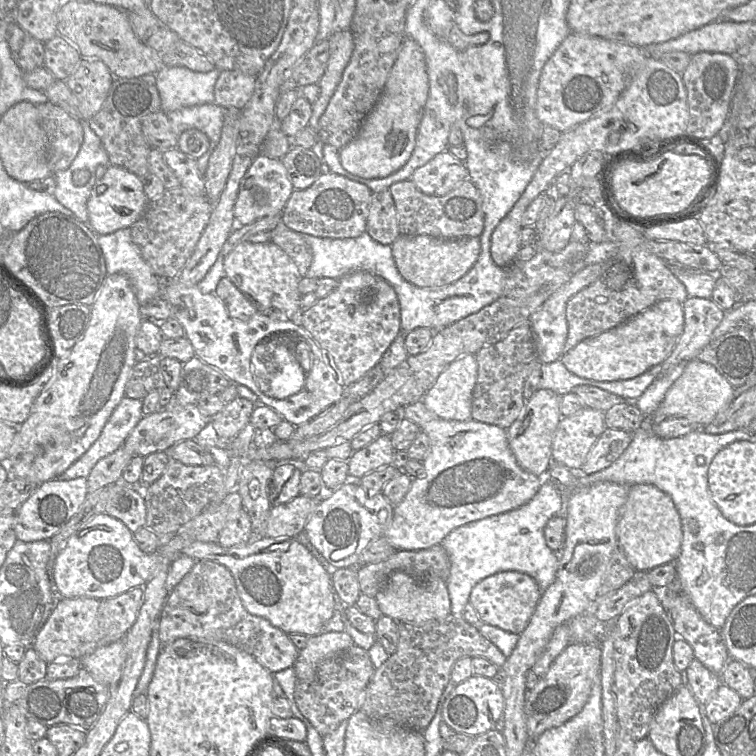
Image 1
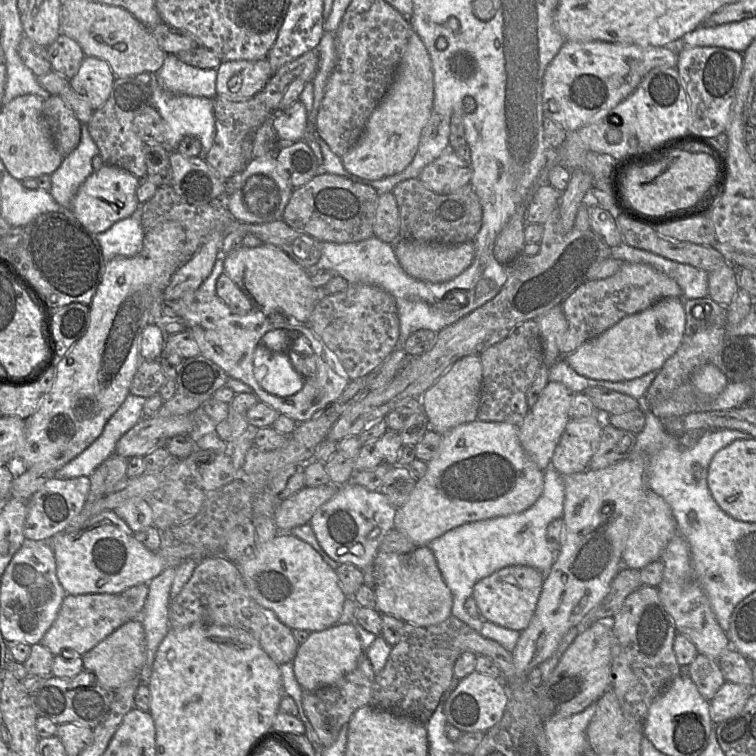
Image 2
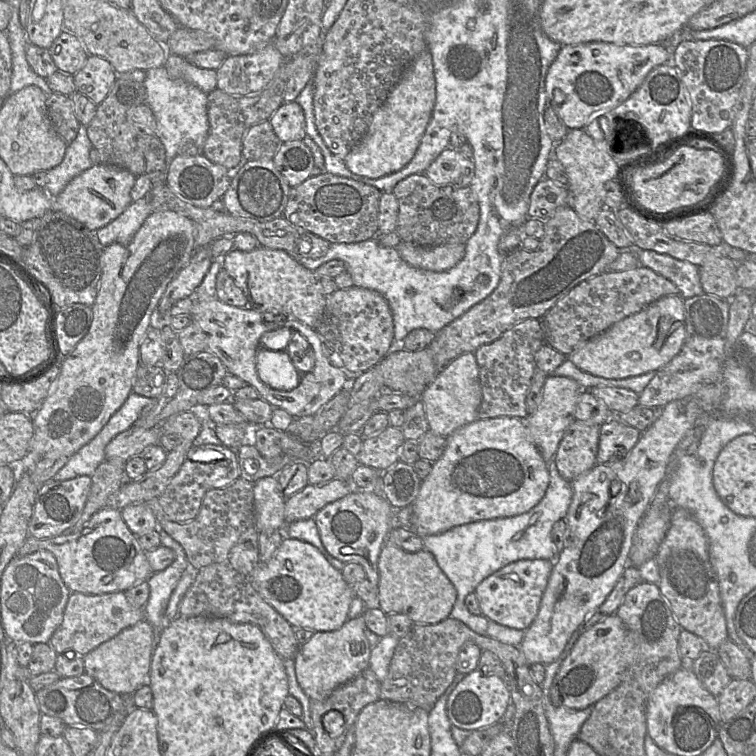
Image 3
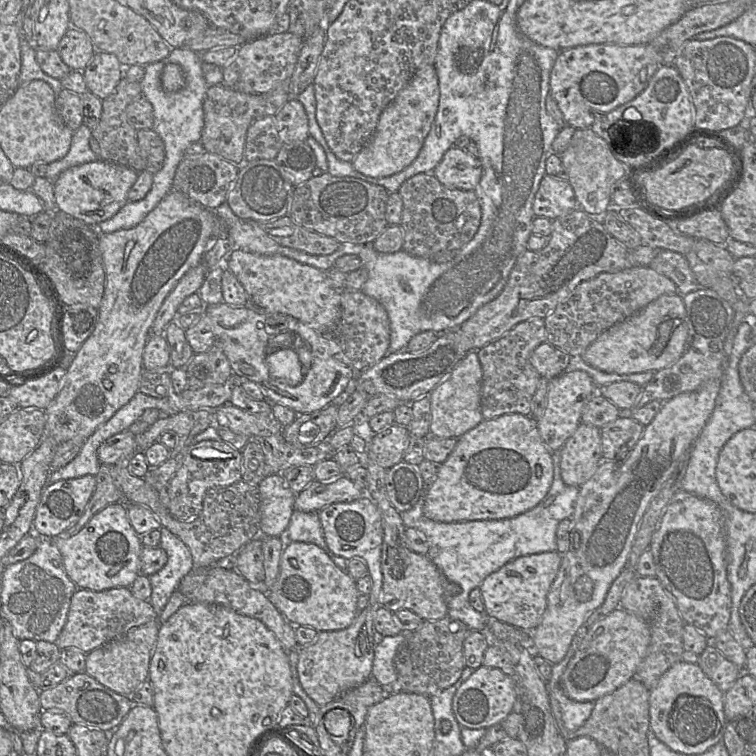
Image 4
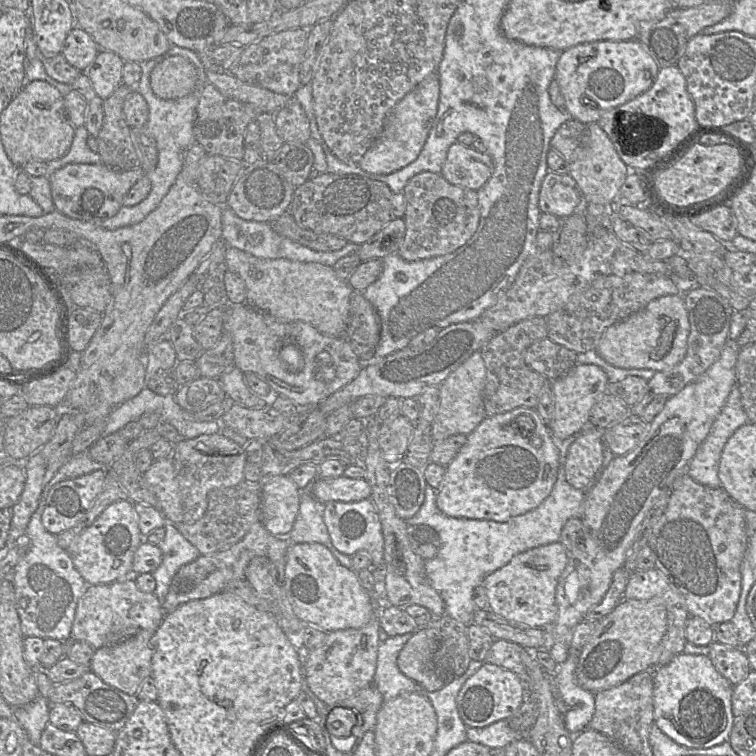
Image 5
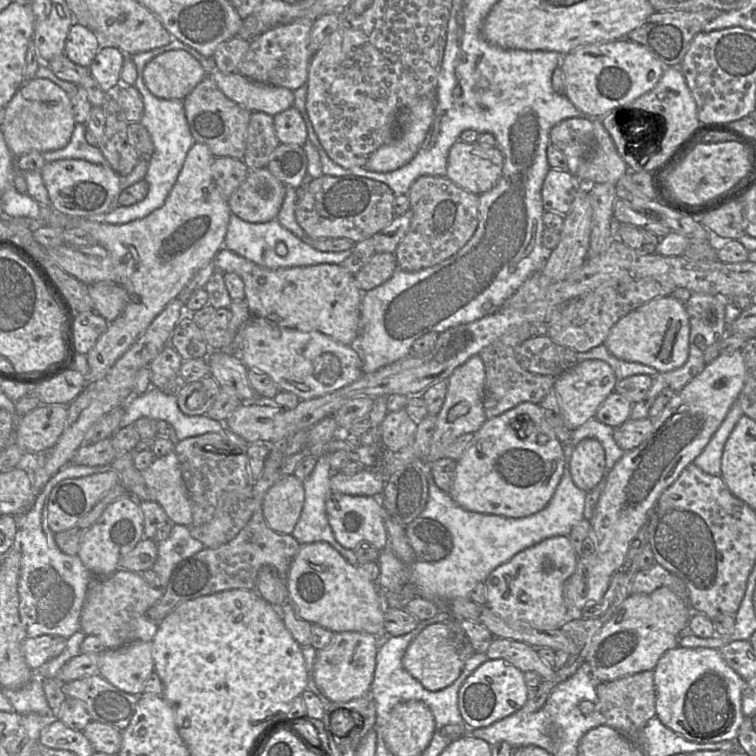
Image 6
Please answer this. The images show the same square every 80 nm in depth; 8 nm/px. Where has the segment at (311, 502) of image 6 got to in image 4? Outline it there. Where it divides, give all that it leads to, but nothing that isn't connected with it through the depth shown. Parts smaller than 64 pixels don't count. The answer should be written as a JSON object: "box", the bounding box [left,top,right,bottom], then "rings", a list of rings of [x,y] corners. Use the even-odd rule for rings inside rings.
{"box":[285,510,347,571],"rings":[[[294,510],[285,532],[287,542],[312,543],[320,547],[341,570],[347,571],[347,560],[334,554],[327,546],[318,512],[301,512]]]}

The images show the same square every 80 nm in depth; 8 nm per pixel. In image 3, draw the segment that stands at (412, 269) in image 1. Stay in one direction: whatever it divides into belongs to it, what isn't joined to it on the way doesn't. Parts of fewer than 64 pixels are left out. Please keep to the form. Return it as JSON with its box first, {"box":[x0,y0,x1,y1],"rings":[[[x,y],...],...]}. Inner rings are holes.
{"box":[396,241,465,272],"rings":[[[401,241],[396,250],[414,268],[444,272],[456,266],[465,255],[465,244],[425,247]]]}

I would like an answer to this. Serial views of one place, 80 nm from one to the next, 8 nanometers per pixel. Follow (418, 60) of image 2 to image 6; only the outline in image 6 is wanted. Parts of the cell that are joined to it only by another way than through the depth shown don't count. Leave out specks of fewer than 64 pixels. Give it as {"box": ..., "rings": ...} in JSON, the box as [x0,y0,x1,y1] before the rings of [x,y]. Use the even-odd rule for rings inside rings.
{"box":[366,95,435,173],"rings":[[[435,95],[422,97],[416,104],[399,115],[399,135],[390,143],[373,152],[366,170],[386,173],[397,170],[409,163],[421,148],[433,122]]]}

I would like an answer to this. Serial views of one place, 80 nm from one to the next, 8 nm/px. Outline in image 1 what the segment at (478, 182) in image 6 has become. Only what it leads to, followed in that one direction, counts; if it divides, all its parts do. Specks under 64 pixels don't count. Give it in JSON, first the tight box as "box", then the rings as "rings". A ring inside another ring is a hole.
{"box":[409,150,470,196],"rings":[[[446,150],[417,168],[409,179],[424,194],[443,196],[470,178],[465,162]]]}

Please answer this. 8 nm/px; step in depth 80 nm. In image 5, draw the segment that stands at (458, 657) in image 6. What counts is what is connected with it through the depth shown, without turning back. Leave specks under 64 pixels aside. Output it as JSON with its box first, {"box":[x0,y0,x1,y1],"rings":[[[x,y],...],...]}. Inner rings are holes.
{"box":[397,628,446,692],"rings":[[[423,628],[405,643],[397,658],[399,670],[428,692],[437,691],[446,684],[442,671],[433,661],[438,646],[436,631]]]}

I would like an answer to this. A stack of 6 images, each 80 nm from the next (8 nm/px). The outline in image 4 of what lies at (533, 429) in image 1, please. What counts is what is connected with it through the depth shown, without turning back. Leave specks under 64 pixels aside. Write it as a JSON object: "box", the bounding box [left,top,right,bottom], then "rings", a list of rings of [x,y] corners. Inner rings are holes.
{"box":[536,370,598,452],"rings":[[[581,370],[564,371],[548,381],[545,409],[542,416],[536,420],[540,437],[551,452],[559,450],[574,433],[581,423],[584,406],[597,391],[598,386],[592,378]]]}

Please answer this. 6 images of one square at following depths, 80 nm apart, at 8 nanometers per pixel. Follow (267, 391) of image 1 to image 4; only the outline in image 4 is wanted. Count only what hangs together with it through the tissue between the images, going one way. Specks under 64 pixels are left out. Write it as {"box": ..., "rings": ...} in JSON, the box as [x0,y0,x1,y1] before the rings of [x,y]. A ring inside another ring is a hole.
{"box":[266,348,309,386],"rings":[[[290,348],[270,352],[266,363],[273,378],[290,386],[299,385],[309,370],[300,364],[297,353]]]}

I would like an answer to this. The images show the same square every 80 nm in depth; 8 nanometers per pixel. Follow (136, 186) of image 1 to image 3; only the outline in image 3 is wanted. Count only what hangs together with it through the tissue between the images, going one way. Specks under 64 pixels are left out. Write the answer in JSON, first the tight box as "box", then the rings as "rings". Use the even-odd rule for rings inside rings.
{"box":[55,163,136,231],"rings":[[[99,163],[73,178],[55,198],[57,210],[74,218],[91,231],[106,226],[132,203],[130,192],[136,176],[126,169]]]}

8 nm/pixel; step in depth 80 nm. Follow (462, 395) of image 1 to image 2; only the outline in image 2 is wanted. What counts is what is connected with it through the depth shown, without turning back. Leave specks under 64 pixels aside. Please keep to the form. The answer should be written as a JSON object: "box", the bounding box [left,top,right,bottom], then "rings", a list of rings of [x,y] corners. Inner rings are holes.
{"box":[421,355,482,434],"rings":[[[467,355],[454,362],[421,397],[429,429],[444,434],[454,427],[477,420],[482,387],[479,355]]]}

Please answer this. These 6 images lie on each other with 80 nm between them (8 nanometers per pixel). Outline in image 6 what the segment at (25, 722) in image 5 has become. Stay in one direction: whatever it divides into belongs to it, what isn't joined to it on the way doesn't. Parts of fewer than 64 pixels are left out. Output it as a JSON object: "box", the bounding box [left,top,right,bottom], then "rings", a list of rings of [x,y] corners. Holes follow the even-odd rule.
{"box":[1,673,53,715],"rings":[[[35,673],[31,681],[23,688],[11,690],[1,687],[1,692],[10,701],[17,713],[53,715],[44,694],[42,679]]]}

